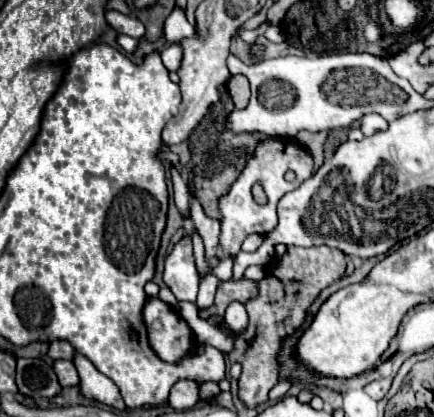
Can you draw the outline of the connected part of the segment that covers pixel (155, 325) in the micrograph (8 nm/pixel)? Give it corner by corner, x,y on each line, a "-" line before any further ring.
148,298
142,308
142,320
148,330
148,342
160,360
178,364
190,354
194,332
170,304
160,298

